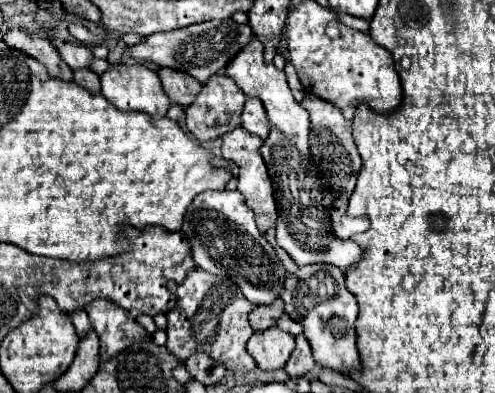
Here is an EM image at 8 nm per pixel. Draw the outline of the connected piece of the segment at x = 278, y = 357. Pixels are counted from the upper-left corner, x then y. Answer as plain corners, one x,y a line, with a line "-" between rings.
280,328
254,332
248,340
248,352
262,370
276,370
286,364
294,350
294,338

